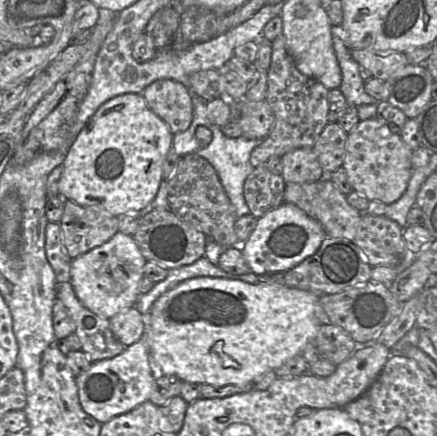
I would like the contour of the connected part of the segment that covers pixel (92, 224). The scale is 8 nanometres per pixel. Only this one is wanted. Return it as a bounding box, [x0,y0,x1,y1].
[60,200,119,260]

